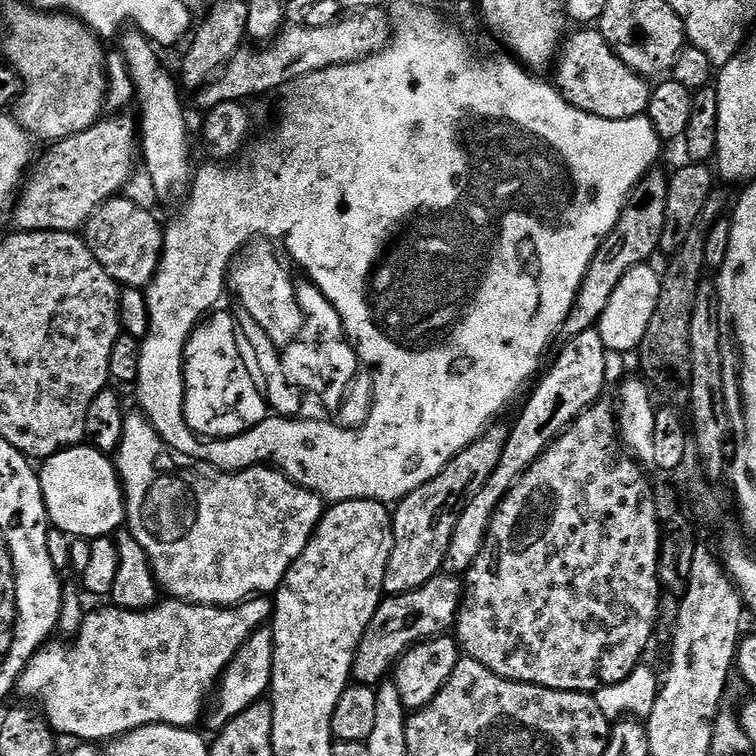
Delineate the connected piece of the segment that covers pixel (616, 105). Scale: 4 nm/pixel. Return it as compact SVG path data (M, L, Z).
M576 30L572 37L563 41L555 61L556 77L554 83L560 93L578 110L586 114L594 114L598 118L607 120L621 120L622 118L634 118L647 113L648 103L652 97L653 85L643 76L639 76L630 66L618 58L618 54L606 42L606 38L599 30Z

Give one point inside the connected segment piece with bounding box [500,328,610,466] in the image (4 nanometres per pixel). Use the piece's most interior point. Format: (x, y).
(576, 381)

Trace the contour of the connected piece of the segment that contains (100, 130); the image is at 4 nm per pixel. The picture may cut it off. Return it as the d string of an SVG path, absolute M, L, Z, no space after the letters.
M112 114L112 117L101 118L96 124L90 126L89 129L84 129L80 133L75 133L70 137L66 137L64 140L57 140L49 143L48 148L44 153L39 153L38 159L33 163L30 171L27 173L26 179L14 201L14 207L11 209L10 215L12 220L16 223L15 227L22 232L75 232L79 233L87 224L92 215L100 209L100 205L105 204L107 200L113 199L117 194L123 193L124 188L128 184L128 179L133 174L134 169L138 164L138 124L135 119L132 120L128 114Z

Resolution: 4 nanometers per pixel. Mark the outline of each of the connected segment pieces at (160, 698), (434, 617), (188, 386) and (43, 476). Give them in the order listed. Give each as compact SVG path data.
M164 598L155 606L143 610L107 607L100 608L97 612L92 612L88 617L83 617L80 620L80 630L72 640L74 641L72 649L63 648L60 644L52 644L53 642L45 643L44 647L32 655L28 665L22 670L20 679L16 681L15 691L21 692L28 699L25 701L35 702L39 705L48 723L51 724L52 731L61 737L77 736L75 739L80 742L106 742L147 724L172 724L175 728L192 728L195 725L195 720L200 716L200 703L203 702L204 695L211 688L213 691L217 687L220 677L224 675L226 666L234 658L234 654L238 654L238 650L244 645L244 639L271 617L274 604L268 598L249 598L235 606L190 604L186 600Z
M441 574L409 592L385 595L374 618L370 618L370 626L366 626L366 634L362 634L352 667L352 680L357 684L379 685L408 649L421 640L447 633L455 625L460 599L464 596L465 585L456 580L459 579L455 575Z
M213 311L197 324L184 347L184 410L189 432L209 438L237 436L265 414L260 380L244 356L240 328Z
M91 446L64 448L39 465L38 475L51 527L71 538L112 536L122 524L122 485L115 463Z

